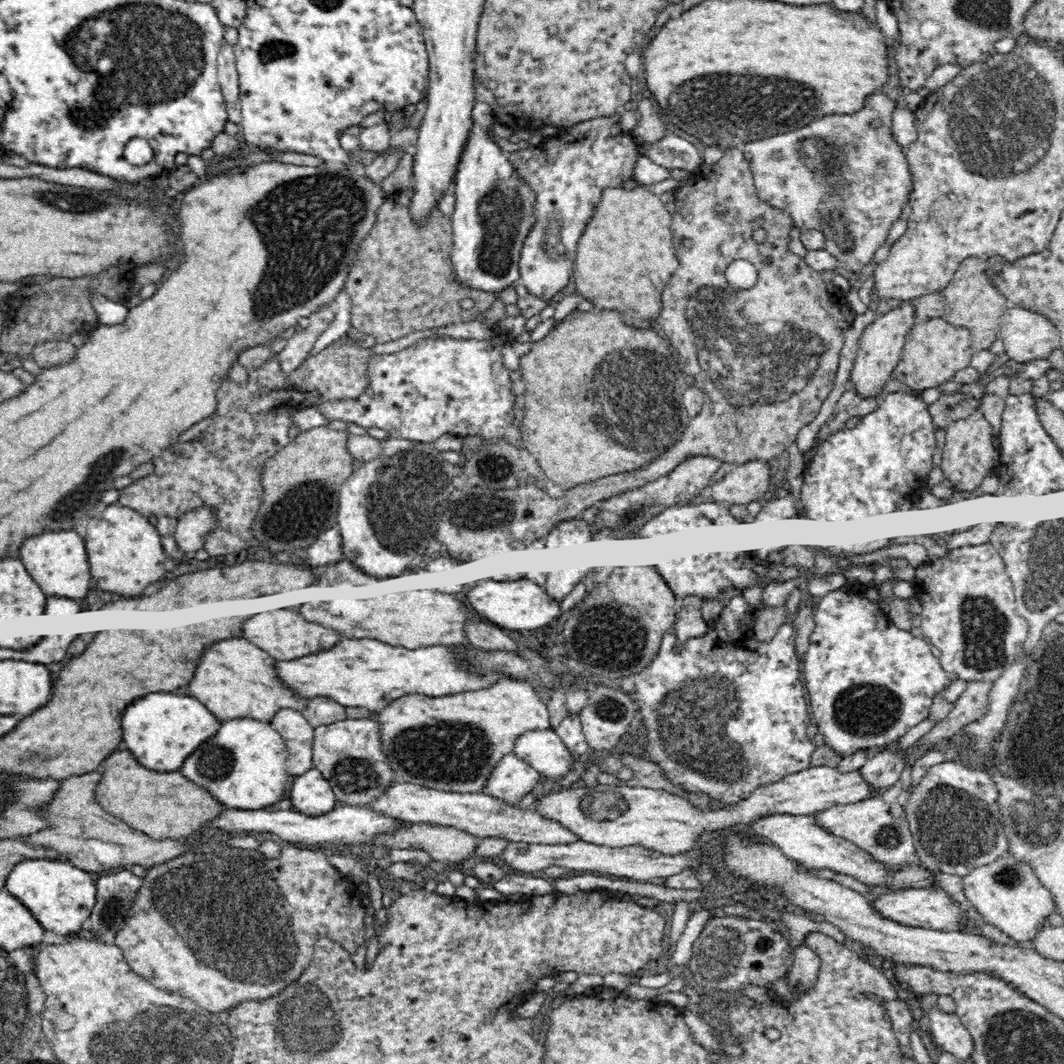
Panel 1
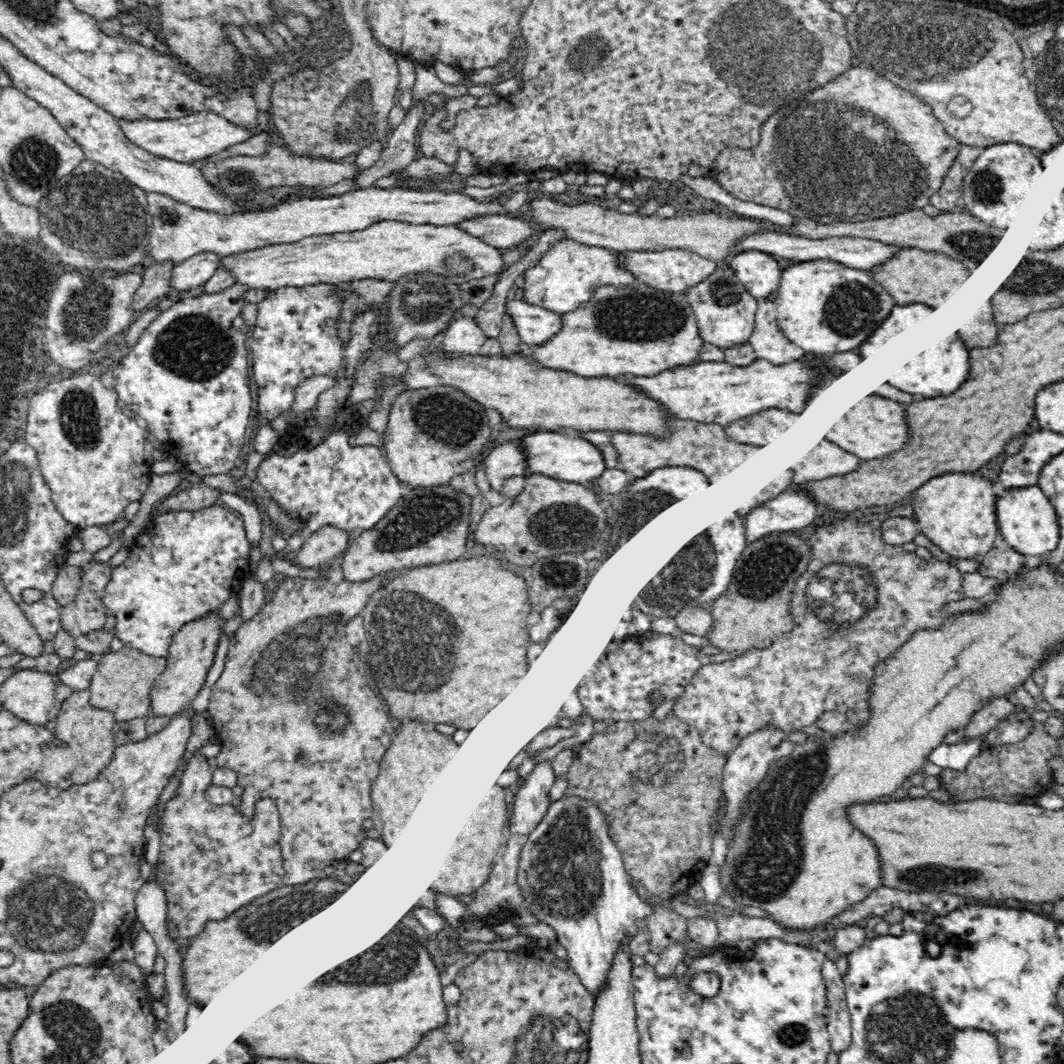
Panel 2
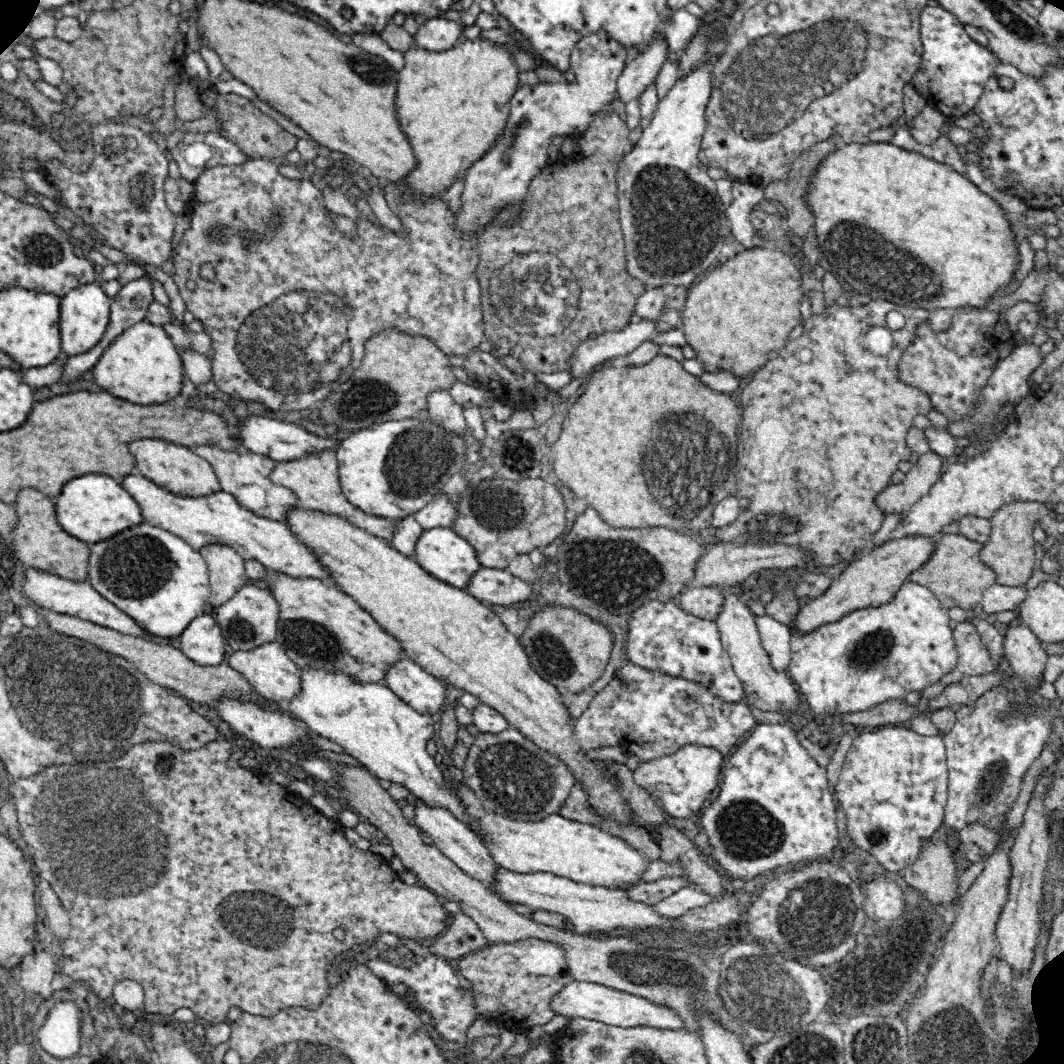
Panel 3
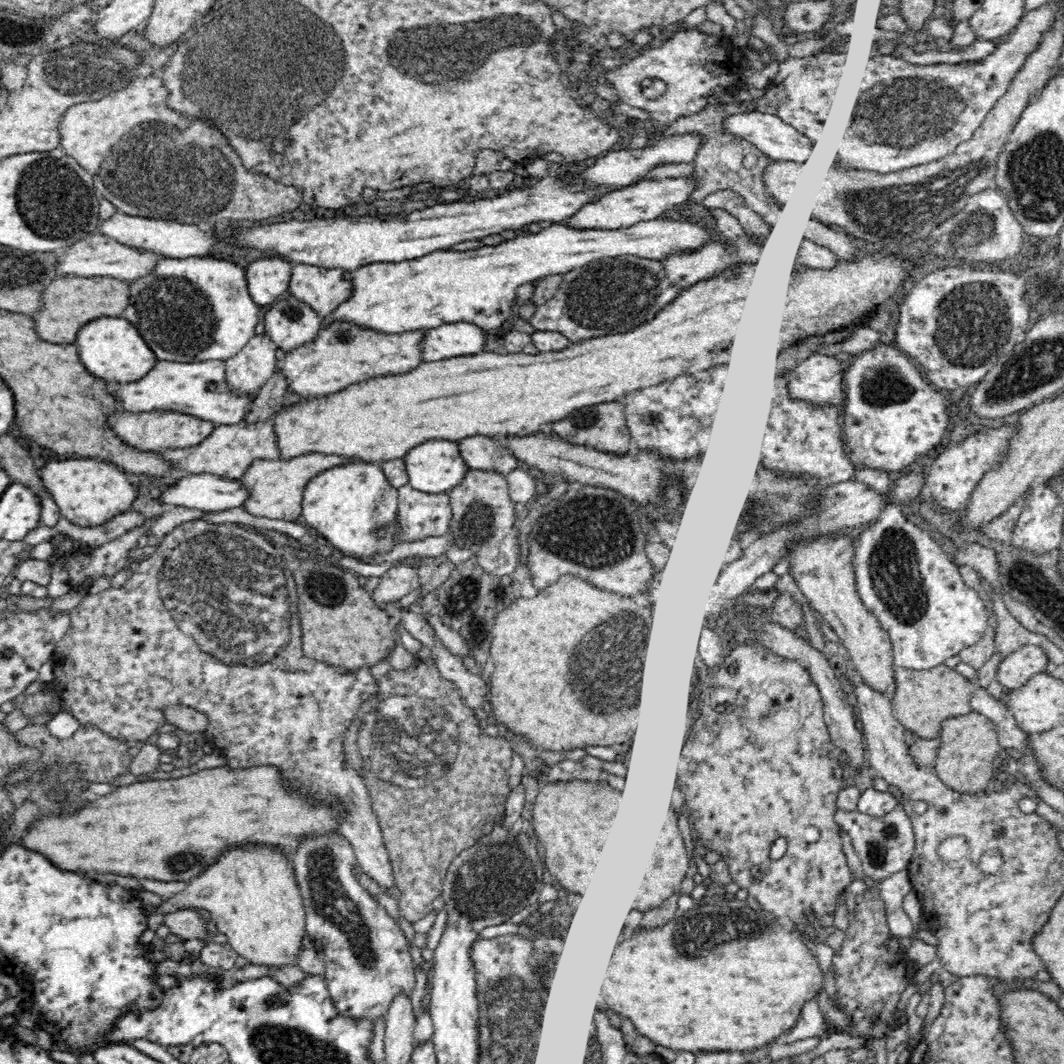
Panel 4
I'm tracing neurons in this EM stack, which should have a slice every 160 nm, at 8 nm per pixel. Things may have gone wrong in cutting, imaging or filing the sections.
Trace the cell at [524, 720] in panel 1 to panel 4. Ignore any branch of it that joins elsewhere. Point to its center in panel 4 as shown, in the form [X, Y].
[344, 352]

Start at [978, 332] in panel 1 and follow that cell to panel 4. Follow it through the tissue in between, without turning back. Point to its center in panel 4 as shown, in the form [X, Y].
[968, 748]

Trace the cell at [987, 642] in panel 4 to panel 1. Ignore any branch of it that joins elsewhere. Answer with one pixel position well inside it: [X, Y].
[968, 453]

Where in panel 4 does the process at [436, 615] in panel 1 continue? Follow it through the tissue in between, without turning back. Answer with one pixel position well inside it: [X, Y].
[278, 487]

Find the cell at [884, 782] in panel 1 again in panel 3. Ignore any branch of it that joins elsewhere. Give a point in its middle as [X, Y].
[691, 896]

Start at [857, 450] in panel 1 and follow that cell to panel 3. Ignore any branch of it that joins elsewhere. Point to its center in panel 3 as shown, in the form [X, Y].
[872, 654]

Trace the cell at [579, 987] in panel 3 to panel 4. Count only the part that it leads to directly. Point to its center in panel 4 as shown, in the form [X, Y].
[779, 142]

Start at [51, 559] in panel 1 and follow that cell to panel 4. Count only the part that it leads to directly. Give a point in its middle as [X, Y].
[17, 514]

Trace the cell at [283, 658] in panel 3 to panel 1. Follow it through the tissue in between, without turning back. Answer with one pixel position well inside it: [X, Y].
[481, 815]

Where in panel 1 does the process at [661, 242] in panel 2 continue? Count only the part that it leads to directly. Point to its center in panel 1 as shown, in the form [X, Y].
[448, 844]

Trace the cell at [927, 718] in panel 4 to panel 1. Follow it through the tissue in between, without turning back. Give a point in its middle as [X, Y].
[934, 349]

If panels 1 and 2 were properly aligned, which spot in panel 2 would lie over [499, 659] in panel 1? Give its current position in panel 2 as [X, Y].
[557, 400]

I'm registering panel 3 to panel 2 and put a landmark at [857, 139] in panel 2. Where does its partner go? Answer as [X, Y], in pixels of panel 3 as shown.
[58, 718]

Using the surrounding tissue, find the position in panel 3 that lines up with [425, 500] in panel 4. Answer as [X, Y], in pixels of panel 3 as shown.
[438, 515]

